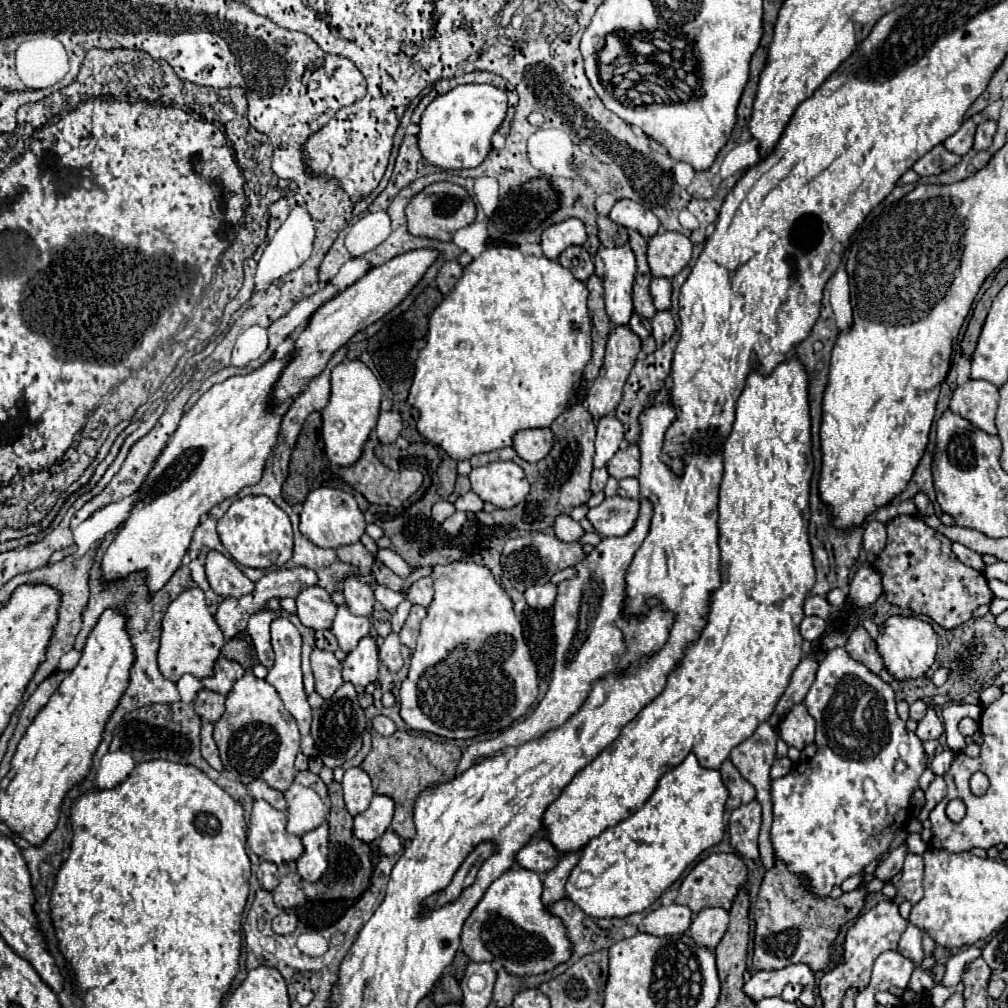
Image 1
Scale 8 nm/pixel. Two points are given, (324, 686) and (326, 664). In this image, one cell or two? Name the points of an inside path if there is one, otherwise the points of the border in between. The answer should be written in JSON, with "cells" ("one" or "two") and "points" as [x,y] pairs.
{"cells":"one","points":[[324,675]]}

